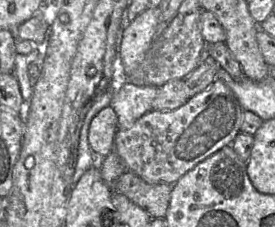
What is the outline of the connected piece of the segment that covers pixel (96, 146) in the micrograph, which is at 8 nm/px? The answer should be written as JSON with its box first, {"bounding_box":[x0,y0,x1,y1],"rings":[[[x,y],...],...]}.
{"bounding_box":[88,105,118,159],"rings":[[[110,105],[102,108],[93,117],[89,125],[88,141],[97,159],[105,158],[114,149],[118,130],[118,117]]]}

